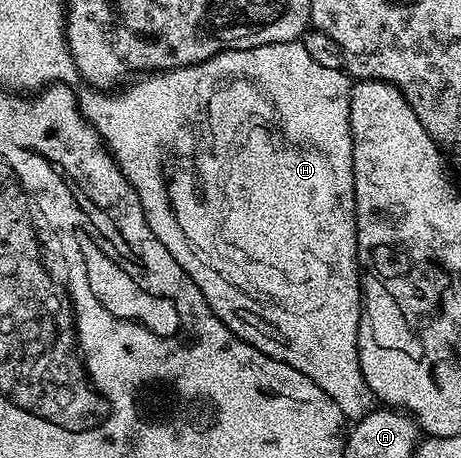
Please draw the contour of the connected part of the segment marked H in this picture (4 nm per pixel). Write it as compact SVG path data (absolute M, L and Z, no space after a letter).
M297 40L282 44L262 44L258 48L246 48L245 50L223 50L220 54L215 54L210 60L199 62L193 66L145 73L143 76L137 77L131 84L125 85L123 87L124 94L84 88L84 91L82 89L79 91L78 105L80 113L95 128L101 142L107 146L108 153L111 154L112 161L122 172L122 176L126 176L126 180L132 185L134 192L138 192L138 200L142 204L144 218L150 224L150 232L154 232L154 236L158 236L158 240L162 240L162 244L166 244L166 252L170 252L170 256L174 256L174 260L178 260L178 264L182 264L182 268L188 273L190 280L194 280L194 284L198 284L202 296L206 296L206 304L210 304L210 308L216 313L218 320L222 320L222 324L226 324L226 328L230 328L230 332L241 338L243 342L258 348L258 352L262 352L274 360L282 360L282 364L290 364L290 368L302 372L302 376L310 376L310 380L314 380L314 384L318 384L318 388L322 388L322 392L326 392L326 396L330 396L330 400L334 404L338 404L345 419L355 420L365 418L373 410L374 399L370 392L370 384L366 384L366 376L362 376L362 368L358 360L362 274L358 269L356 260L356 222L354 219L354 195L352 193L352 129L350 128L350 96L352 92L349 75L343 69L337 68L335 70L334 67L319 62L302 43L303 41Z

